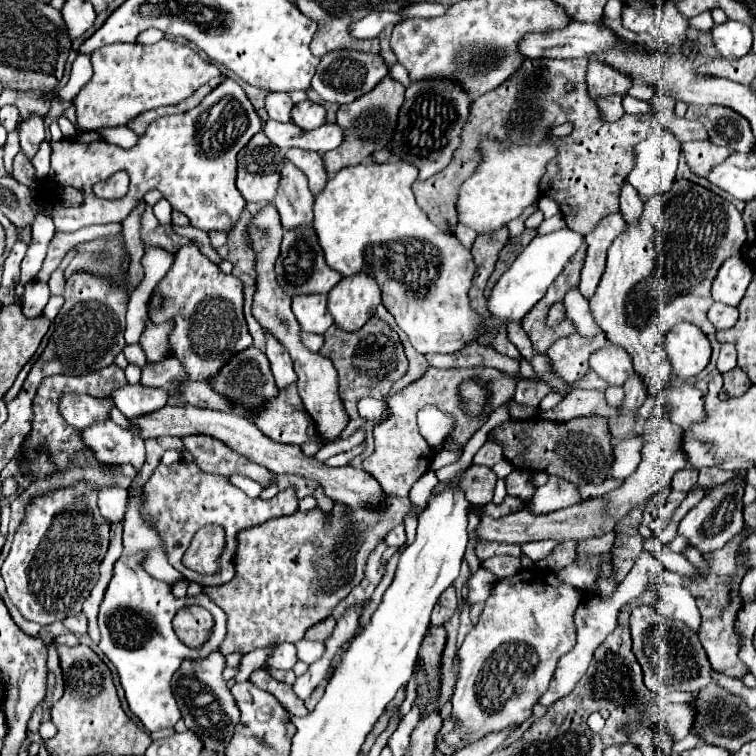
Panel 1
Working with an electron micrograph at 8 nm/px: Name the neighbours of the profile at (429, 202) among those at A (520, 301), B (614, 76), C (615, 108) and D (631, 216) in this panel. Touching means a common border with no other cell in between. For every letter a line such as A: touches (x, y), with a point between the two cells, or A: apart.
A: touches (575, 230)
B: touches (586, 82)
C: touches (601, 114)
D: touches (620, 195)

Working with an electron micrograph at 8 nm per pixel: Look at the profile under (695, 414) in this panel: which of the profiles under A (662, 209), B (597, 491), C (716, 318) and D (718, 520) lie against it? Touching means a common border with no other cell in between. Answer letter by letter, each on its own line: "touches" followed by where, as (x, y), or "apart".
A: touches (660, 391)
B: apart
C: apart
D: apart

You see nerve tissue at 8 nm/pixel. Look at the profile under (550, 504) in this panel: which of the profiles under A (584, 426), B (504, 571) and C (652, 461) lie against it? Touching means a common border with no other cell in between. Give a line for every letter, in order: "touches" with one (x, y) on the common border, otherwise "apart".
A: touches (564, 479)
B: apart
C: touches (551, 511)

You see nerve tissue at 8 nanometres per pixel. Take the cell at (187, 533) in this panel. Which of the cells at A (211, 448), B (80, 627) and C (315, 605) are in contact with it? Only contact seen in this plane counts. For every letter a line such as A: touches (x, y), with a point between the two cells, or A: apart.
A: touches (207, 472)
B: apart
C: touches (237, 544)

